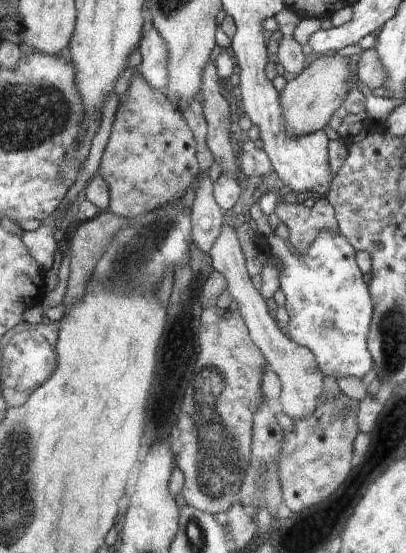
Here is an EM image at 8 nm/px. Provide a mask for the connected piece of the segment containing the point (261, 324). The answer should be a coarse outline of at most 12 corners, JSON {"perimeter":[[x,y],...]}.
{"perimeter":[[223,218],[208,252],[250,336],[281,382],[279,410],[315,411],[324,374],[254,288],[237,232]]}

